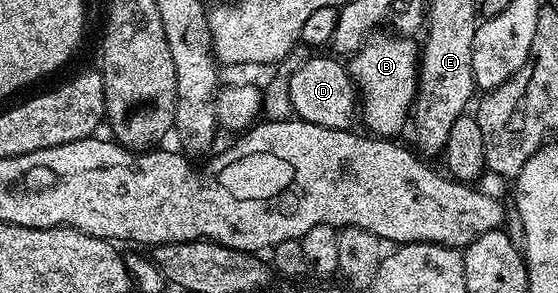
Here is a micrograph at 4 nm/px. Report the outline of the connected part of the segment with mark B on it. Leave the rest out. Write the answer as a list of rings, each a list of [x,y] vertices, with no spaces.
[[[376,34],[359,47],[358,52],[349,60],[349,71],[352,82],[358,91],[358,107],[361,109],[361,124],[368,133],[379,138],[395,138],[403,127],[408,127],[409,113],[415,103],[419,66],[421,63],[421,48],[411,38],[400,38],[395,34]]]

